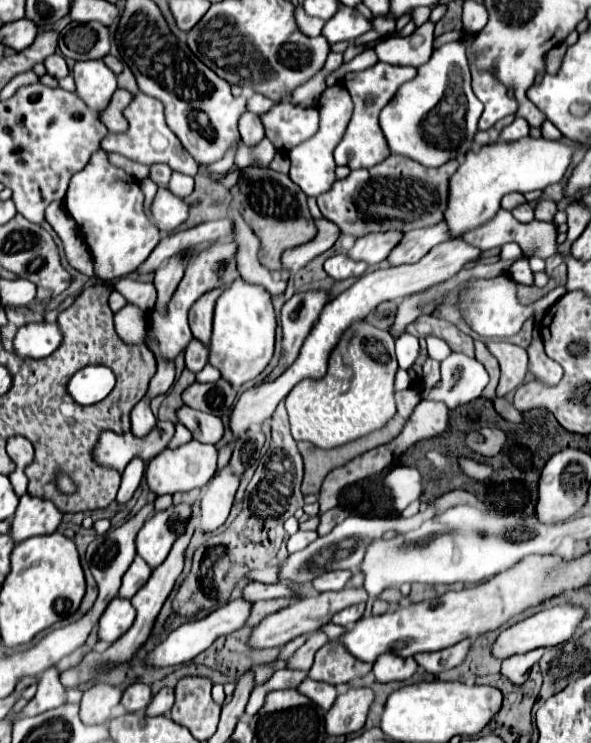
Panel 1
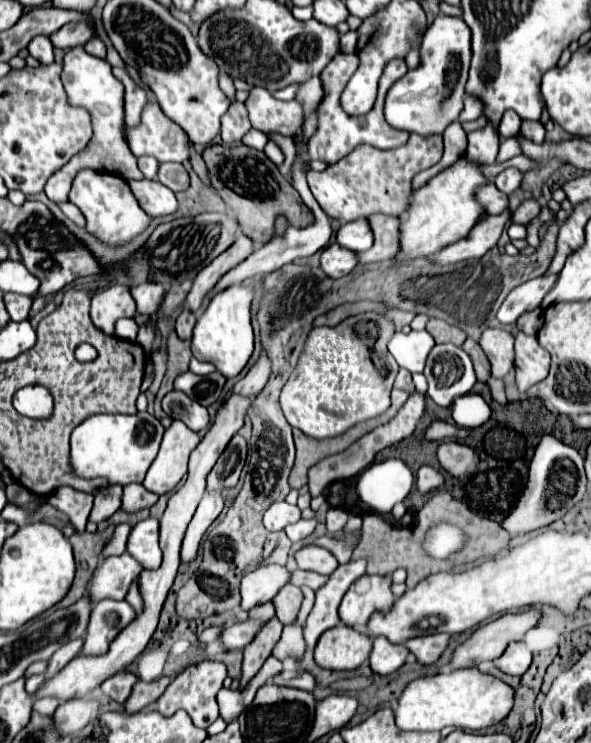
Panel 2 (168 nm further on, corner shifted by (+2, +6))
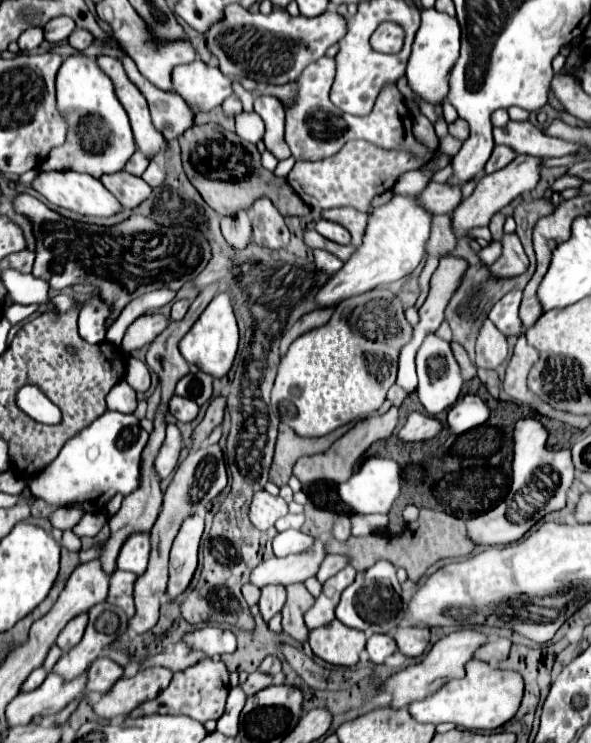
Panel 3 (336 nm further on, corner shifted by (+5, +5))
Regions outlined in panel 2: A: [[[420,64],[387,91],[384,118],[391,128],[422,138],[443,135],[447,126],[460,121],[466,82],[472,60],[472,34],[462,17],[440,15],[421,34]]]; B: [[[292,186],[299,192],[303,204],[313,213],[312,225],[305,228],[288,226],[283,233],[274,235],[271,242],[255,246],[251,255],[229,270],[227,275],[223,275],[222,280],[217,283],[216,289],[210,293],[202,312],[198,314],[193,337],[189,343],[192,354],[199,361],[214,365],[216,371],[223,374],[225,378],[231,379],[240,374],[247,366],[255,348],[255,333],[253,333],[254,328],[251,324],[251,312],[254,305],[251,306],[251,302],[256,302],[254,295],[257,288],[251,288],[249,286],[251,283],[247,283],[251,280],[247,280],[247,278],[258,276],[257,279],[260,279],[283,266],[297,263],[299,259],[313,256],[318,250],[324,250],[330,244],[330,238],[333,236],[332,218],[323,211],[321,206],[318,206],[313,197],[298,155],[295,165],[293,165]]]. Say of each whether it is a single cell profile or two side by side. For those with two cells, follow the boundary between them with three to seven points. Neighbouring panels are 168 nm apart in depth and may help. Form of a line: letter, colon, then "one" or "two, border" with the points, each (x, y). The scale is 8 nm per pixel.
A: one
B: two, border (247, 283), (231, 284), (210, 296)

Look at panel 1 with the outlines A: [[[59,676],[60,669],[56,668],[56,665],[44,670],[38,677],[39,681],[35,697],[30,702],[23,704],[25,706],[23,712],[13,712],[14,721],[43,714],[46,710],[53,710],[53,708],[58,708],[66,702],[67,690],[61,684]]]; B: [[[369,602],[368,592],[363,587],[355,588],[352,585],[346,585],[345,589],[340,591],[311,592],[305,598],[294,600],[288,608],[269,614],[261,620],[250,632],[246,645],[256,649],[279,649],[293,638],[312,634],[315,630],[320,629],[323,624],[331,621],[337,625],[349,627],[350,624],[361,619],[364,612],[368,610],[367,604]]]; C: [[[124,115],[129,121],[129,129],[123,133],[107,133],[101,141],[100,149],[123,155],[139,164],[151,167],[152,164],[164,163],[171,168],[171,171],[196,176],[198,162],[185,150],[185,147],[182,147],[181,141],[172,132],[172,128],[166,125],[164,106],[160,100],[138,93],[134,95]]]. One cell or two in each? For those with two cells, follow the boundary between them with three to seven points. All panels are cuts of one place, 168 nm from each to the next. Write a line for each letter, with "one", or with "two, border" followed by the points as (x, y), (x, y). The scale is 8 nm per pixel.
A: one
B: two, border (366, 604), (362, 602), (348, 605), (339, 610), (331, 618), (332, 620)
C: one

